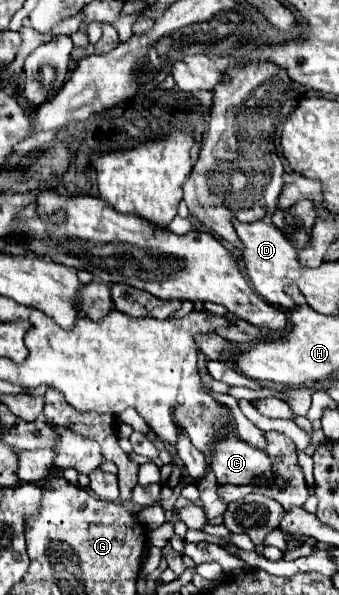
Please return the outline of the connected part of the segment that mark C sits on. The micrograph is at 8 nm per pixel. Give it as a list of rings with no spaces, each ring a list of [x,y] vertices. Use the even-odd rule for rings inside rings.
[[[226,435],[216,443],[214,455],[210,457],[210,469],[216,473],[220,485],[264,485],[266,489],[270,489],[270,483],[274,481],[272,461],[266,451],[244,443],[236,435]]]

